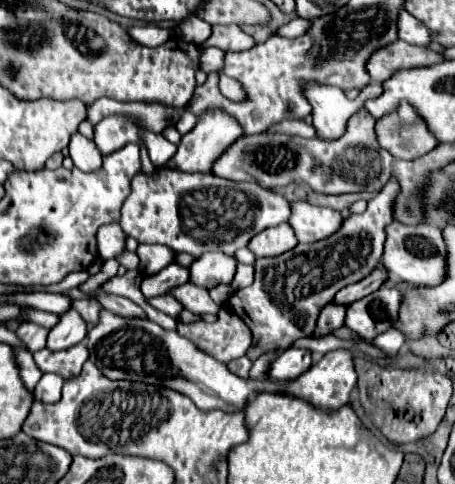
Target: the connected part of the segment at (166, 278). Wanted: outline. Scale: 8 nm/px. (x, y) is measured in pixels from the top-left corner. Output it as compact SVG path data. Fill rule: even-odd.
M170 263L168 267L164 267L160 273L156 275L148 275L142 279L142 293L150 299L156 295L164 295L168 291L172 291L174 287L182 285L188 281L188 269L180 267L176 263Z

